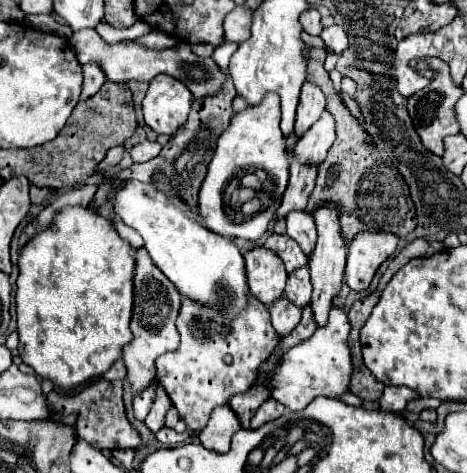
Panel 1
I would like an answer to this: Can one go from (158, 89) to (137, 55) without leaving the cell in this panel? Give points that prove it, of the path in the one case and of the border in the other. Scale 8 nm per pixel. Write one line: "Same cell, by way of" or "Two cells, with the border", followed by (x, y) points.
Two cells, with the border (150, 83), (159, 74), (168, 74), (179, 80), (179, 82), (183, 82), (193, 93), (194, 99)

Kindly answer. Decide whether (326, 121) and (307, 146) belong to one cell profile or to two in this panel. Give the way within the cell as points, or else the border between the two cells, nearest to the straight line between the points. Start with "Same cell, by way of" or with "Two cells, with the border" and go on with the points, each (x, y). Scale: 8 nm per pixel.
Same cell, by way of (312, 133)

